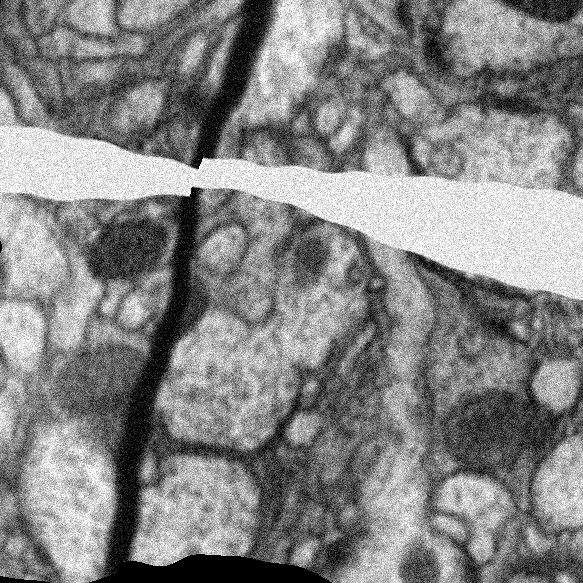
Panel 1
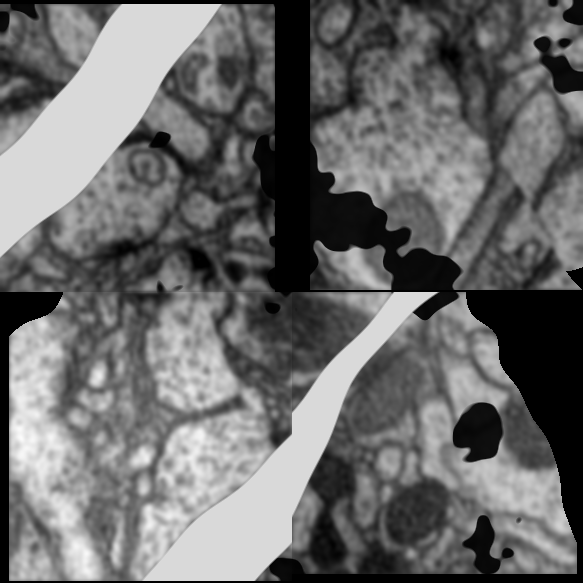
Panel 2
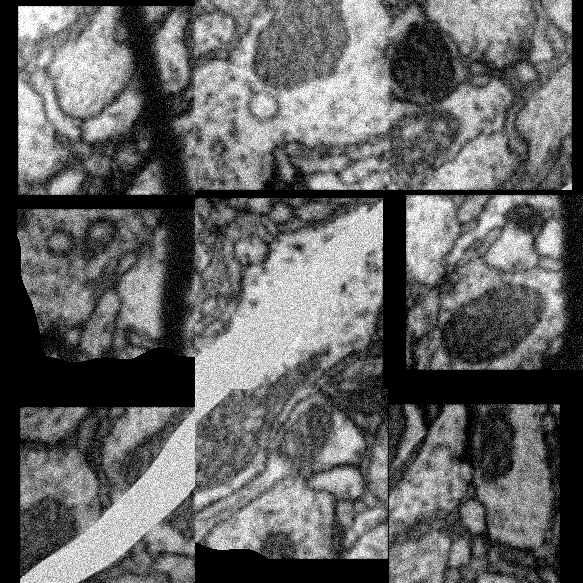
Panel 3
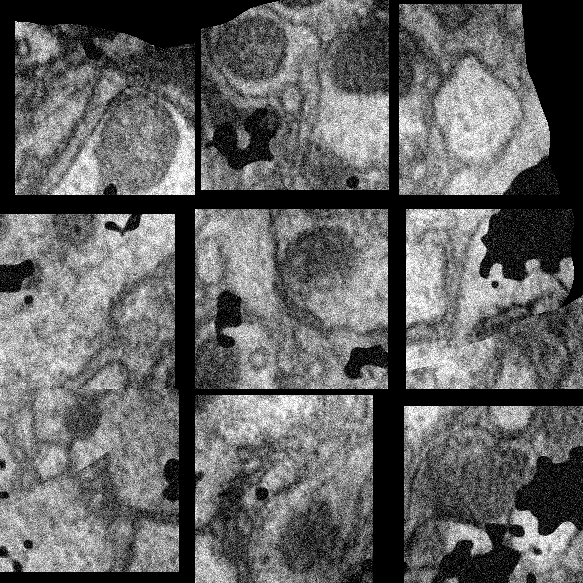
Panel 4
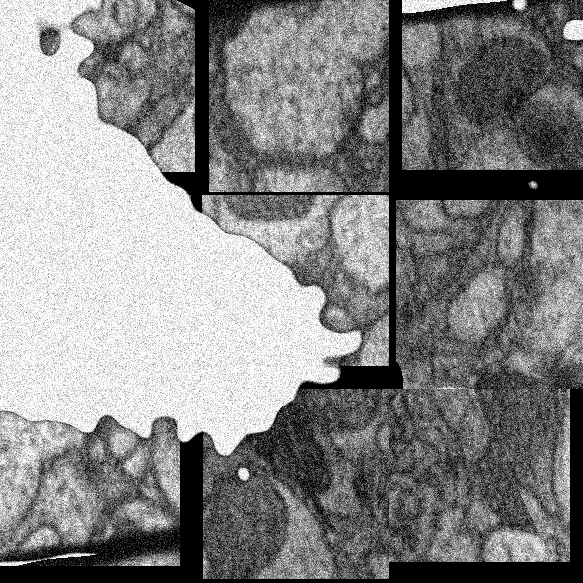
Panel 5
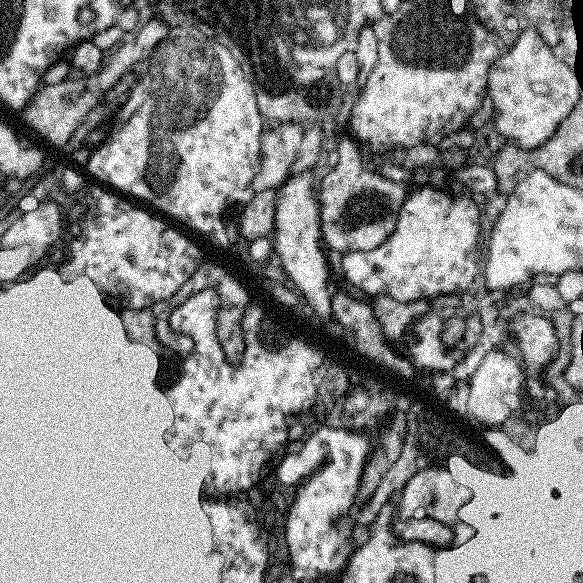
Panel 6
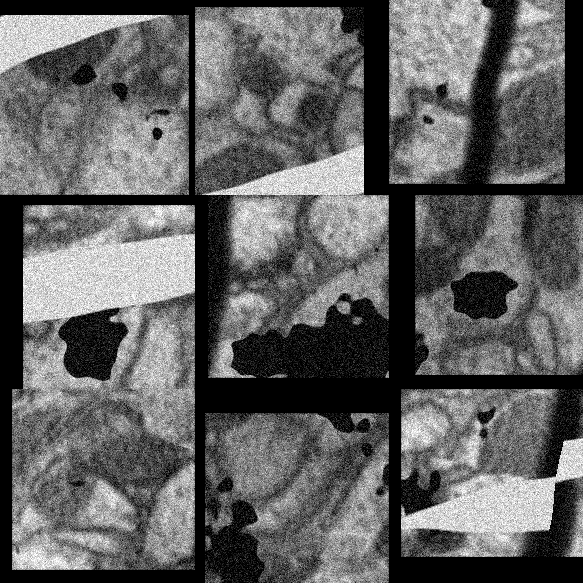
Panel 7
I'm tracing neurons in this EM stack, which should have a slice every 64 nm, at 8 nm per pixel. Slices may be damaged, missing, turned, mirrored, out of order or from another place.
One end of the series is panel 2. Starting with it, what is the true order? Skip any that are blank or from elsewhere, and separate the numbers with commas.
2, 1, 5, 6, 4, 7, 3

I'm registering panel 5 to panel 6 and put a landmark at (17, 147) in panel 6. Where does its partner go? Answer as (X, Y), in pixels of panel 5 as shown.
(445, 218)

